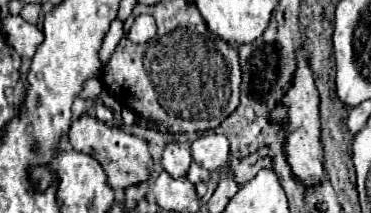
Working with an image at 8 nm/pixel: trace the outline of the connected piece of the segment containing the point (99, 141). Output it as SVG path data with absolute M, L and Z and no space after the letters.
M83 114L77 118L71 128L69 128L69 142L73 150L83 152L93 156L105 170L107 174L107 184L111 188L129 188L129 186L139 186L141 182L149 182L153 172L155 172L155 160L149 152L149 146L143 138L137 138L133 134L125 134L119 128L107 126L93 116Z

